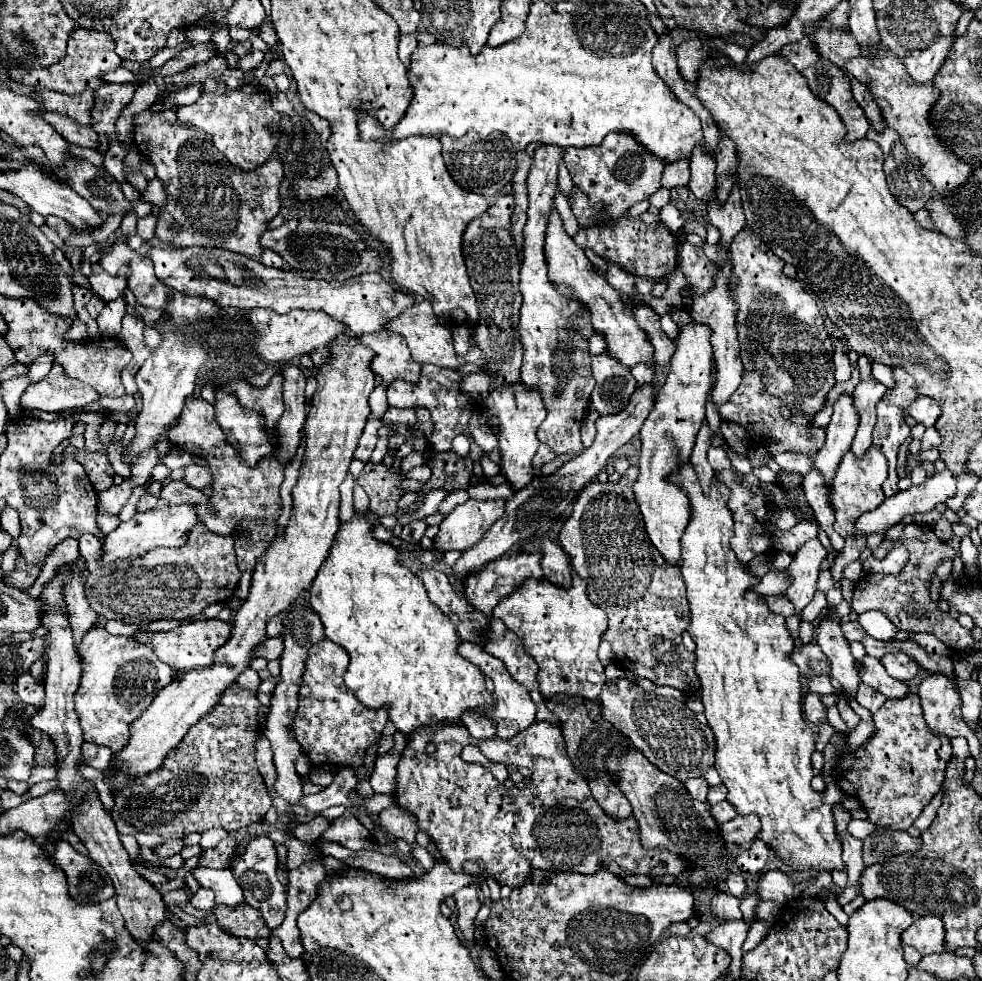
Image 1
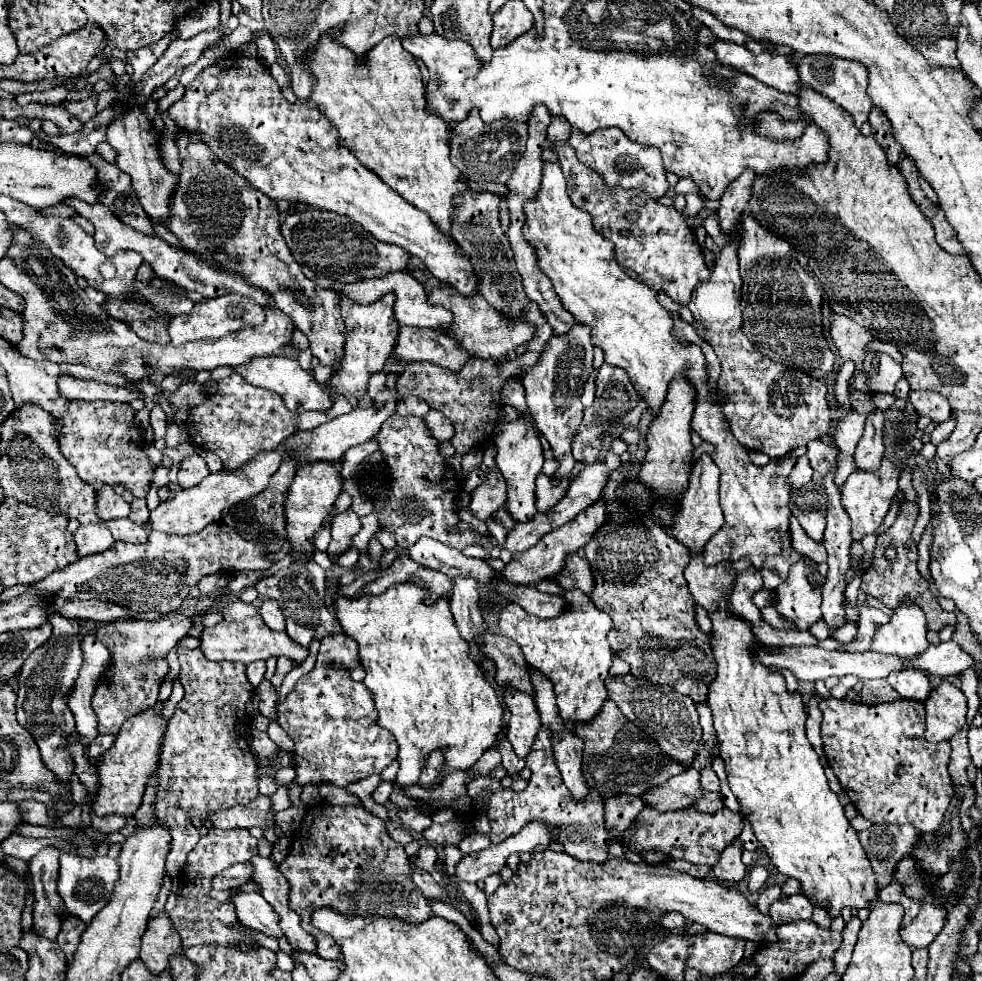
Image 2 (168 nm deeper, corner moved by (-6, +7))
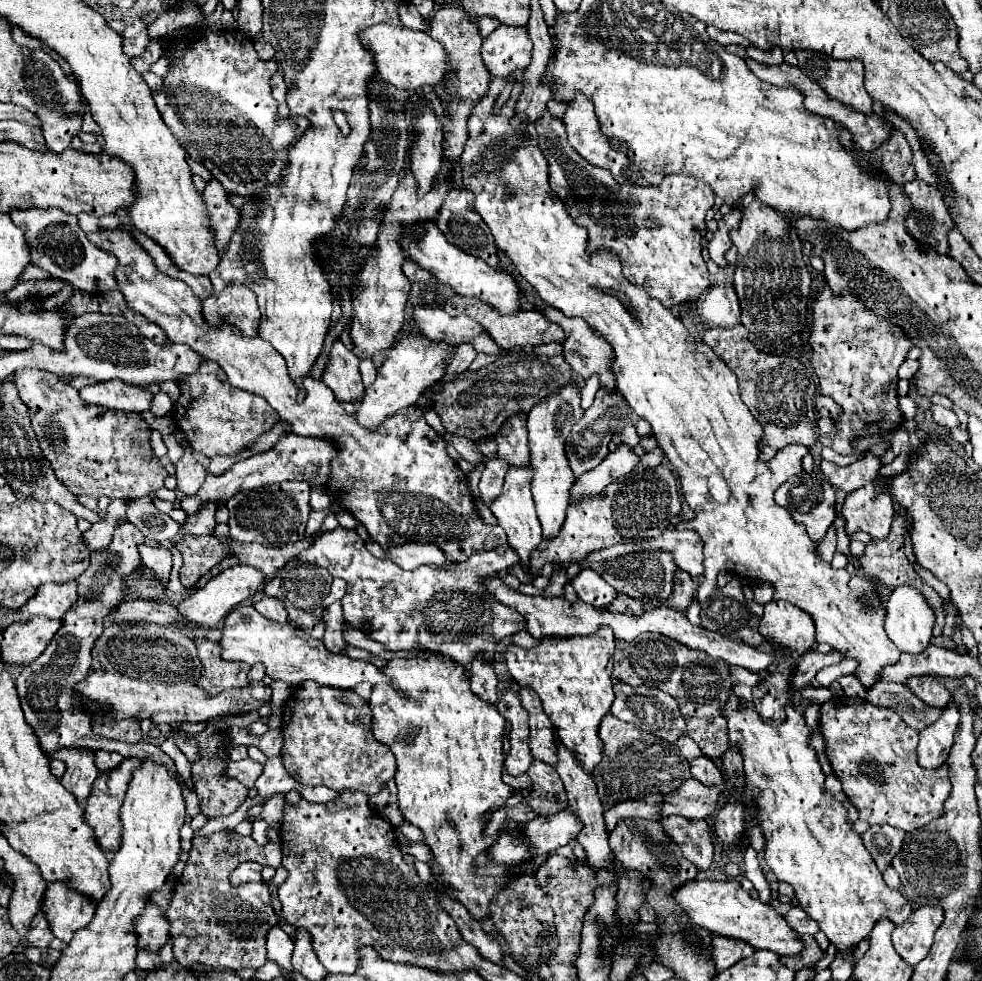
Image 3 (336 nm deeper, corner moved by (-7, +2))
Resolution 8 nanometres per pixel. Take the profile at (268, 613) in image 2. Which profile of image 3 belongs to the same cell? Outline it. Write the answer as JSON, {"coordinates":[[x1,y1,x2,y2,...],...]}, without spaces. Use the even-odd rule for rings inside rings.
{"coordinates":[[264,597,264,599,256,601,254,609,258,613,262,613,266,619,272,619,272,621,278,621,278,623,286,623,286,619,288,619,288,613,286,613,282,601,274,599,274,597]]}

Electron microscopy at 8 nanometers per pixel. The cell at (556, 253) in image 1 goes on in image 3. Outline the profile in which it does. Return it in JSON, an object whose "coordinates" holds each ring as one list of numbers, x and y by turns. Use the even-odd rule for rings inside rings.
{"coordinates":[[514,113,512,125,518,127,524,135,520,147,512,153,510,161,504,161,496,171,486,173,478,165,462,165,462,183,464,189,476,195,474,211,486,221,494,235,496,247,514,263,518,275,526,279,536,293,554,309,560,309,566,317,584,319,596,333,600,333,614,351,614,361,610,369,616,377,616,391,626,399,626,403,646,419,652,427,658,447,664,451,674,471,680,477,682,493,690,509,696,513,696,519,680,525,692,527,704,541,704,581,696,589,698,601,706,601,716,589,716,575,720,569,736,573,748,581,768,581,774,587,774,599,786,599,806,611,816,627,816,643,828,643,832,651,842,657,858,661,858,667,852,675,858,677,864,689,874,687,880,681,880,673,886,665,894,665,900,659,900,649,888,639,884,631,886,607,882,605,882,595,878,583,858,573,848,573,846,569,832,569,830,563,822,561,818,555,818,543,806,533,806,529,792,519,792,515,776,505,774,491,792,475,802,473,802,457,808,453,804,445,790,445,780,449,776,459,758,461,762,425,754,419,750,409,742,403,736,375,728,369,726,363,714,357,714,351,700,341,690,341,688,331,670,309,662,307,660,301,654,301,646,291,632,285,624,279,620,261,614,253,598,251,588,255,586,229,574,225,562,201,548,185,548,165,546,157,536,143,536,129,524,113],[604,289,622,289,630,291,630,303,638,317,634,317,626,307,604,293]]}

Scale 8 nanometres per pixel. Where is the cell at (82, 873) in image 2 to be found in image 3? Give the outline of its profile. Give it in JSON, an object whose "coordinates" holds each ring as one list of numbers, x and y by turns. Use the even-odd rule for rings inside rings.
{"coordinates":[[48,885,40,911,46,915,54,937,68,943,78,929,92,921,96,907,92,901,86,901,82,893,70,893,66,885]]}

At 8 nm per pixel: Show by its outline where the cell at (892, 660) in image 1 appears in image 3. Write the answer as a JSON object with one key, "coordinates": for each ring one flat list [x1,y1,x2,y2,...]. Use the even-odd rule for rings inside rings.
{"coordinates":[[896,587,886,601,886,611,888,637,900,651,920,653,930,645,936,617,918,589]]}

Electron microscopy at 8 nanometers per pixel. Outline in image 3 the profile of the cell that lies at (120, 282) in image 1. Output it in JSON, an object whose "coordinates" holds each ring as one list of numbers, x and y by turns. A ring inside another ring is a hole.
{"coordinates":[[26,209,10,211,10,219,26,233,32,265,46,269,54,279,68,281,72,287,94,295,118,289,118,283,114,283,116,257,86,239,76,215,62,213,60,209]]}

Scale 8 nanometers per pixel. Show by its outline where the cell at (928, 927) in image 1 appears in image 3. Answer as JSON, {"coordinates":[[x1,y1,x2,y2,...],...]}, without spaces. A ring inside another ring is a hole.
{"coordinates":[[918,907,902,925,892,931,896,953,910,965,918,965,934,943,934,933,942,925,944,913,940,907]]}

